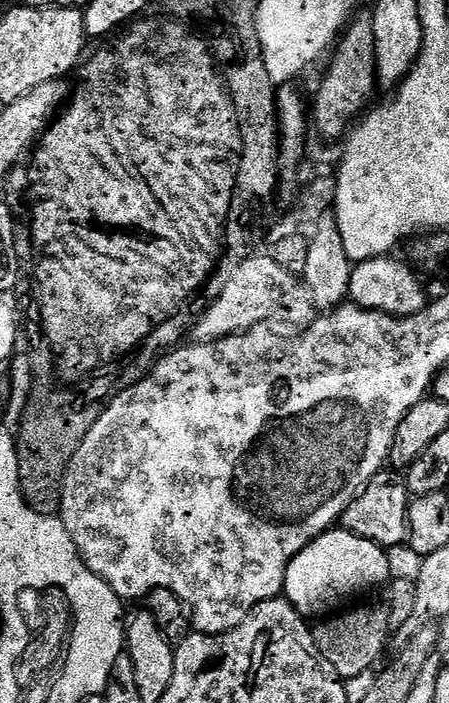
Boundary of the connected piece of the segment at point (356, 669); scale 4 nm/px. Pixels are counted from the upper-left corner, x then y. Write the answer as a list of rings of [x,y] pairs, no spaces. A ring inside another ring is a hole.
[[[387,607],[352,608],[349,612],[329,615],[312,628],[312,637],[326,662],[344,680],[354,678],[363,672],[373,671],[381,663],[380,655],[384,647],[390,644],[390,618]],[[340,615],[341,616],[336,616]],[[377,663],[377,664],[376,664]],[[376,664],[376,665],[375,665]]]

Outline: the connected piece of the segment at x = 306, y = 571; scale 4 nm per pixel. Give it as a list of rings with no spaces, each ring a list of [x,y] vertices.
[[[329,530],[312,540],[291,560],[286,570],[283,595],[305,618],[324,618],[339,609],[343,600],[367,588],[387,585],[393,575],[389,553],[381,544],[355,536],[353,532]]]

